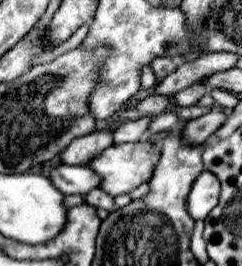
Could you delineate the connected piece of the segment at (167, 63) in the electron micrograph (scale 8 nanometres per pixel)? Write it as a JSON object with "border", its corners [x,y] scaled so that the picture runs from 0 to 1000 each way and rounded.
{"border":[[[653,211],[653,218],[636,218],[620,248],[636,256],[636,278],[645,278],[645,293],[653,293],[653,301],[669,301],[678,286],[694,286],[694,278],[702,278],[702,271],[719,271],[719,256],[727,256],[719,226],[711,226],[711,218],[694,218],[694,211]]]}

